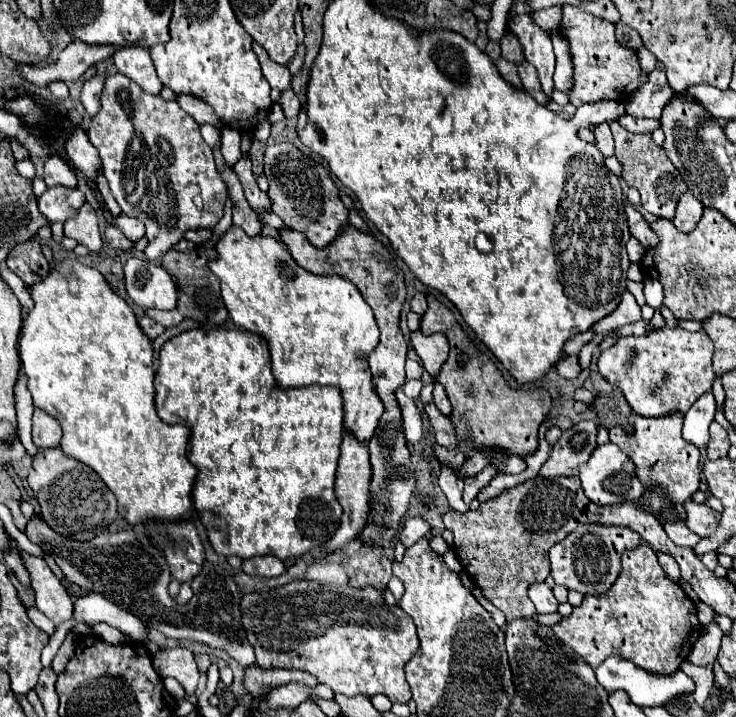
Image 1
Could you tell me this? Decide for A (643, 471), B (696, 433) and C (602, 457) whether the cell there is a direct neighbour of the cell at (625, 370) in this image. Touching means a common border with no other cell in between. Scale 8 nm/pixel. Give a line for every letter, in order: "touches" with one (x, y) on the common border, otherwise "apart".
A: touches (657, 416)
B: touches (696, 400)
C: apart

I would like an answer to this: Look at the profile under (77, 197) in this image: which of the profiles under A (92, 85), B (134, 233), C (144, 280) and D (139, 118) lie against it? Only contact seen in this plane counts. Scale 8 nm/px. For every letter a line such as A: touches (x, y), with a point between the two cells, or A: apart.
A: apart
B: apart
C: apart
D: apart

